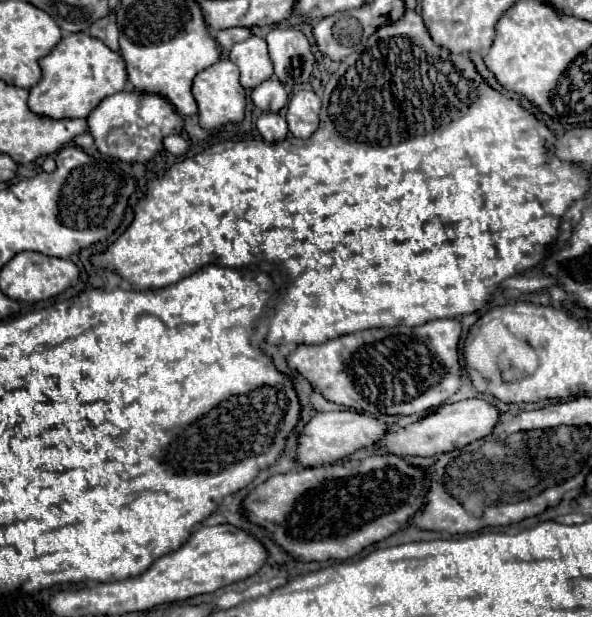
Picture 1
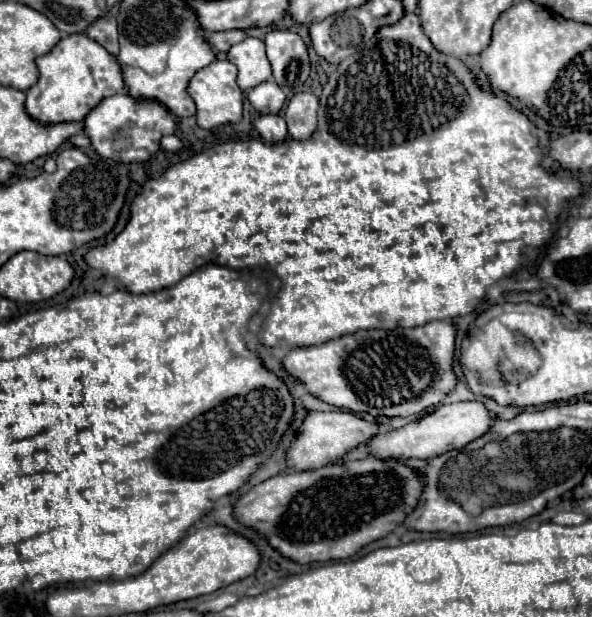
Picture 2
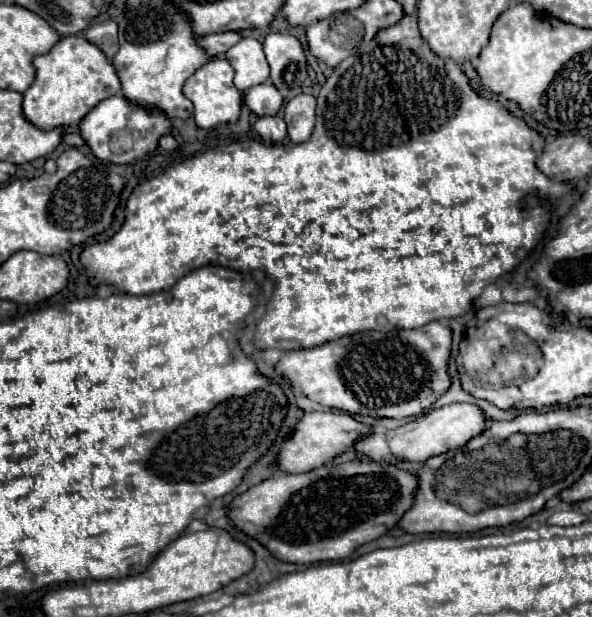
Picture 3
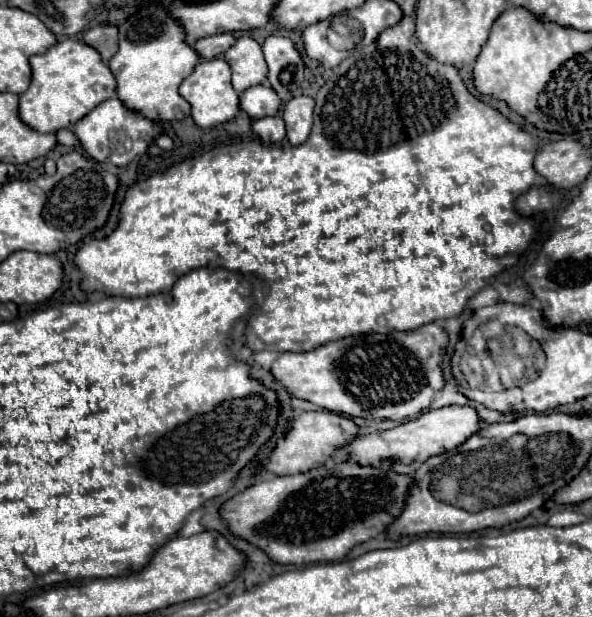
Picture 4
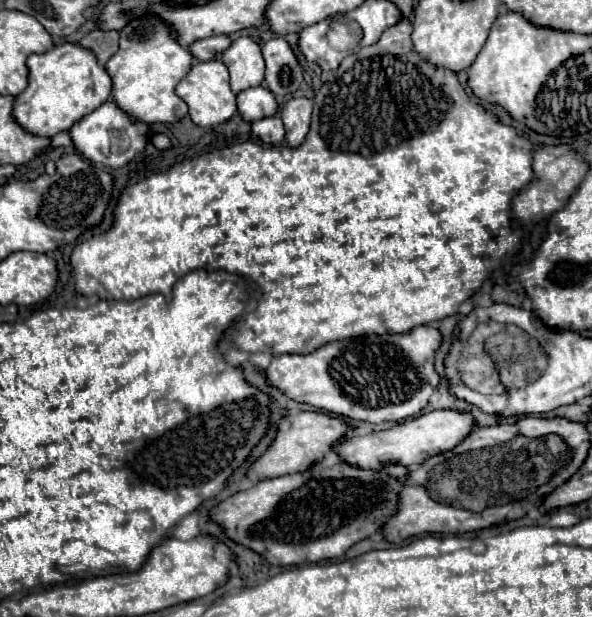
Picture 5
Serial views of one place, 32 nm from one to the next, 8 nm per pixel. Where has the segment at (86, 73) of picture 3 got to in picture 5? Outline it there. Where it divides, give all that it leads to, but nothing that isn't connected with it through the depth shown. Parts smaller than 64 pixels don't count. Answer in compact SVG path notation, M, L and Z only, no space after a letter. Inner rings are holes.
M60 42L44 54L28 58L28 88L16 98L16 122L32 134L54 136L60 130L70 130L80 118L90 114L102 102L112 98L112 78L98 62L96 54L74 42Z

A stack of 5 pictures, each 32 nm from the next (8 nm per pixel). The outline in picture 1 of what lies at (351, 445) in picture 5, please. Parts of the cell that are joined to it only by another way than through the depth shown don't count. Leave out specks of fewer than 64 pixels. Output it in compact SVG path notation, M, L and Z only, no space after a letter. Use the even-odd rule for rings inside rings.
M470 398L454 404L444 404L436 412L424 416L422 420L406 428L388 432L380 446L386 446L390 452L396 452L398 456L438 456L442 452L464 448L466 444L488 436L500 422L500 416L502 412L484 398Z

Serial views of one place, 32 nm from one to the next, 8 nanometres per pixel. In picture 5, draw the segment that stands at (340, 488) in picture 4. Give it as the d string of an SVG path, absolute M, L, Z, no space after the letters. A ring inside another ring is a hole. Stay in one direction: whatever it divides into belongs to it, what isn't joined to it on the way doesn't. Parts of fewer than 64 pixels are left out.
M340 462L332 468L324 468L316 464L306 472L260 480L252 488L238 492L226 498L224 502L220 502L214 508L212 516L232 540L250 546L274 566L336 560L342 558L346 550L356 542L366 540L372 534L382 530L382 526L390 520L390 516L398 512L402 488L404 488L404 480L386 476L384 470L364 470L348 462Z

